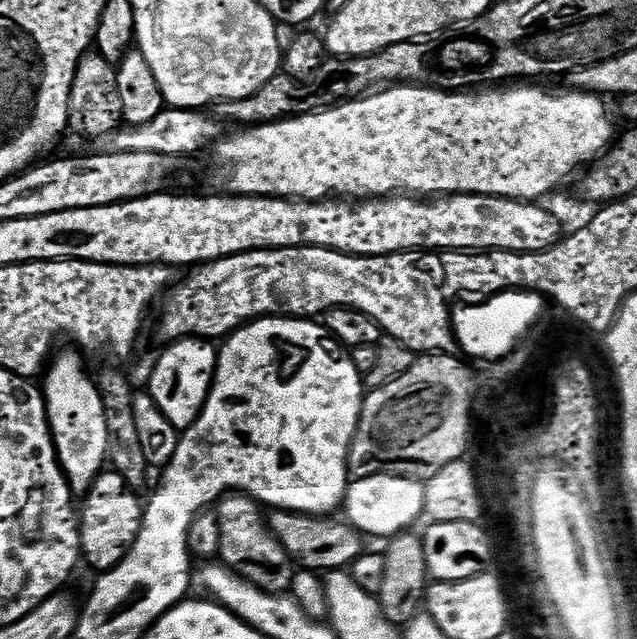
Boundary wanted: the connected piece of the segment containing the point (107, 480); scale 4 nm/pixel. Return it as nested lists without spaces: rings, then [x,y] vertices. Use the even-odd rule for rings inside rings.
[[[105,471],[96,478],[83,498],[84,509],[79,510],[80,552],[83,560],[89,561],[96,571],[114,568],[131,551],[134,539],[138,539],[140,525],[144,521],[144,505],[137,494],[129,489],[122,475]]]

